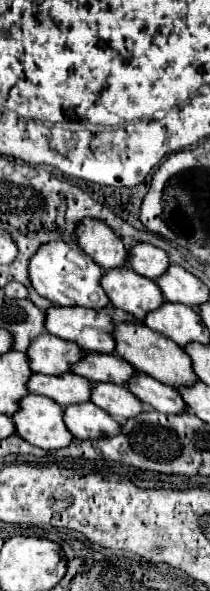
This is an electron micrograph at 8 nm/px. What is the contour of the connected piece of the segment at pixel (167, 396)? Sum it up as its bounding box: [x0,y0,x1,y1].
[128,373,188,415]

